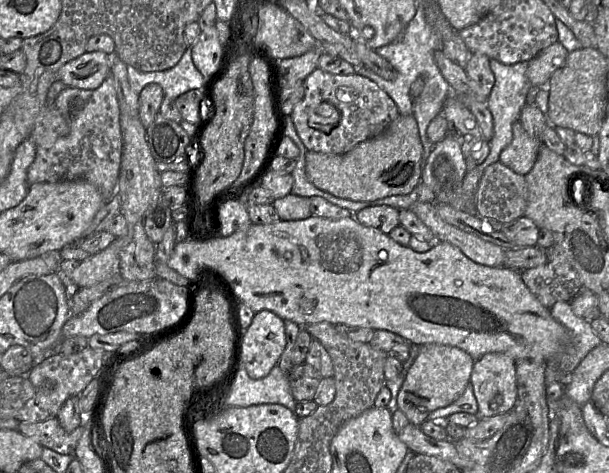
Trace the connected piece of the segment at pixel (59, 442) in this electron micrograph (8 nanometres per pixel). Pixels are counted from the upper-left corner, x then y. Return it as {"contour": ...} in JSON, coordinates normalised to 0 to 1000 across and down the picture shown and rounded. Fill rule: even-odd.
{"contour":[[[84,884],[62,894],[33,894],[28,911],[92,958],[122,962],[138,907],[143,905],[128,901],[122,911],[108,913],[94,884]]]}

